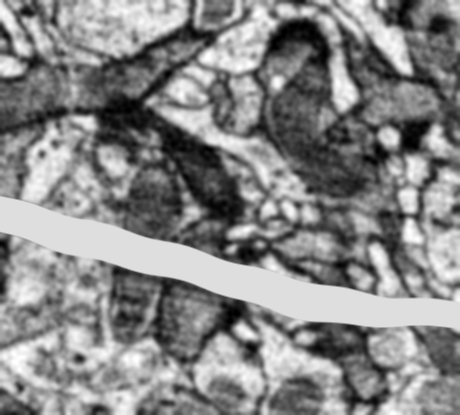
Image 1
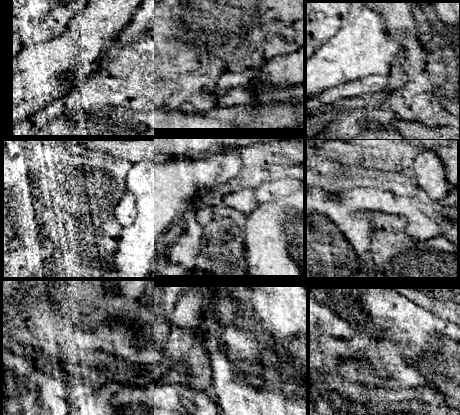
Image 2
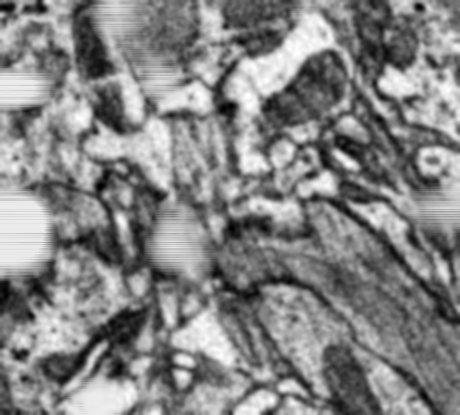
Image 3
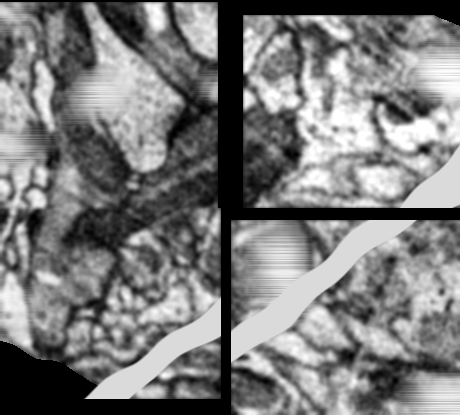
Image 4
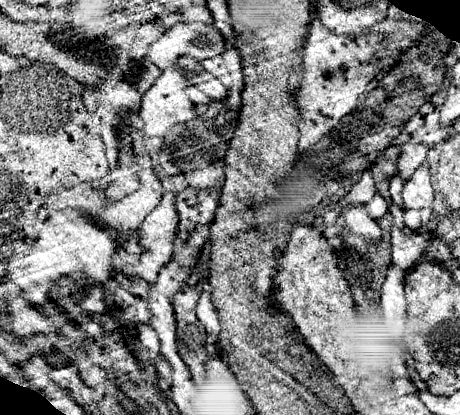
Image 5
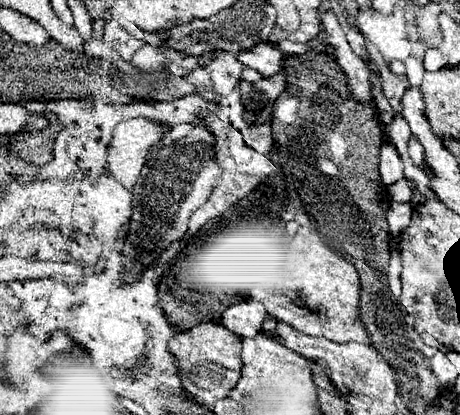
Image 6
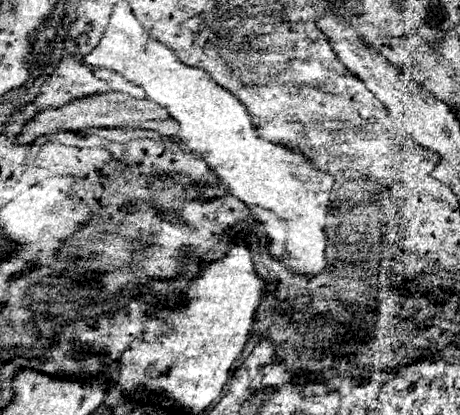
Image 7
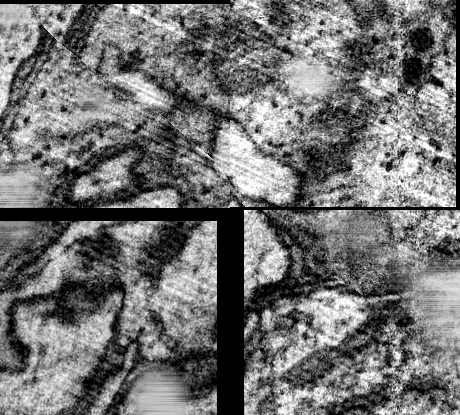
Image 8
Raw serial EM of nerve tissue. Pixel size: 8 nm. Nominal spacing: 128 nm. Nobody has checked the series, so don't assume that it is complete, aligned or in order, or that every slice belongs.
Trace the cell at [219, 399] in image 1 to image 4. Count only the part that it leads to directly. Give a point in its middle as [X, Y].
[273, 75]

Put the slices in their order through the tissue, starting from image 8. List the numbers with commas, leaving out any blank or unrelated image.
8, 7, 2, 3, 5, 4, 6, 1

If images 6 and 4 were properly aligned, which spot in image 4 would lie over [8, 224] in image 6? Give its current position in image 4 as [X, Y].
[459, 267]

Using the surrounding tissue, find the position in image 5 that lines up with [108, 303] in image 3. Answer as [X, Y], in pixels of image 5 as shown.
[344, 104]

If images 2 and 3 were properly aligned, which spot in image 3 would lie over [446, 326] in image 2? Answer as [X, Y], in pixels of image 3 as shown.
[396, 378]

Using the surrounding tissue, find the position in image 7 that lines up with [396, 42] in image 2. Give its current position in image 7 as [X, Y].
[79, 24]

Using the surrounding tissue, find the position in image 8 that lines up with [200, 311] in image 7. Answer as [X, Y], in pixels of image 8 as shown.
[187, 316]

